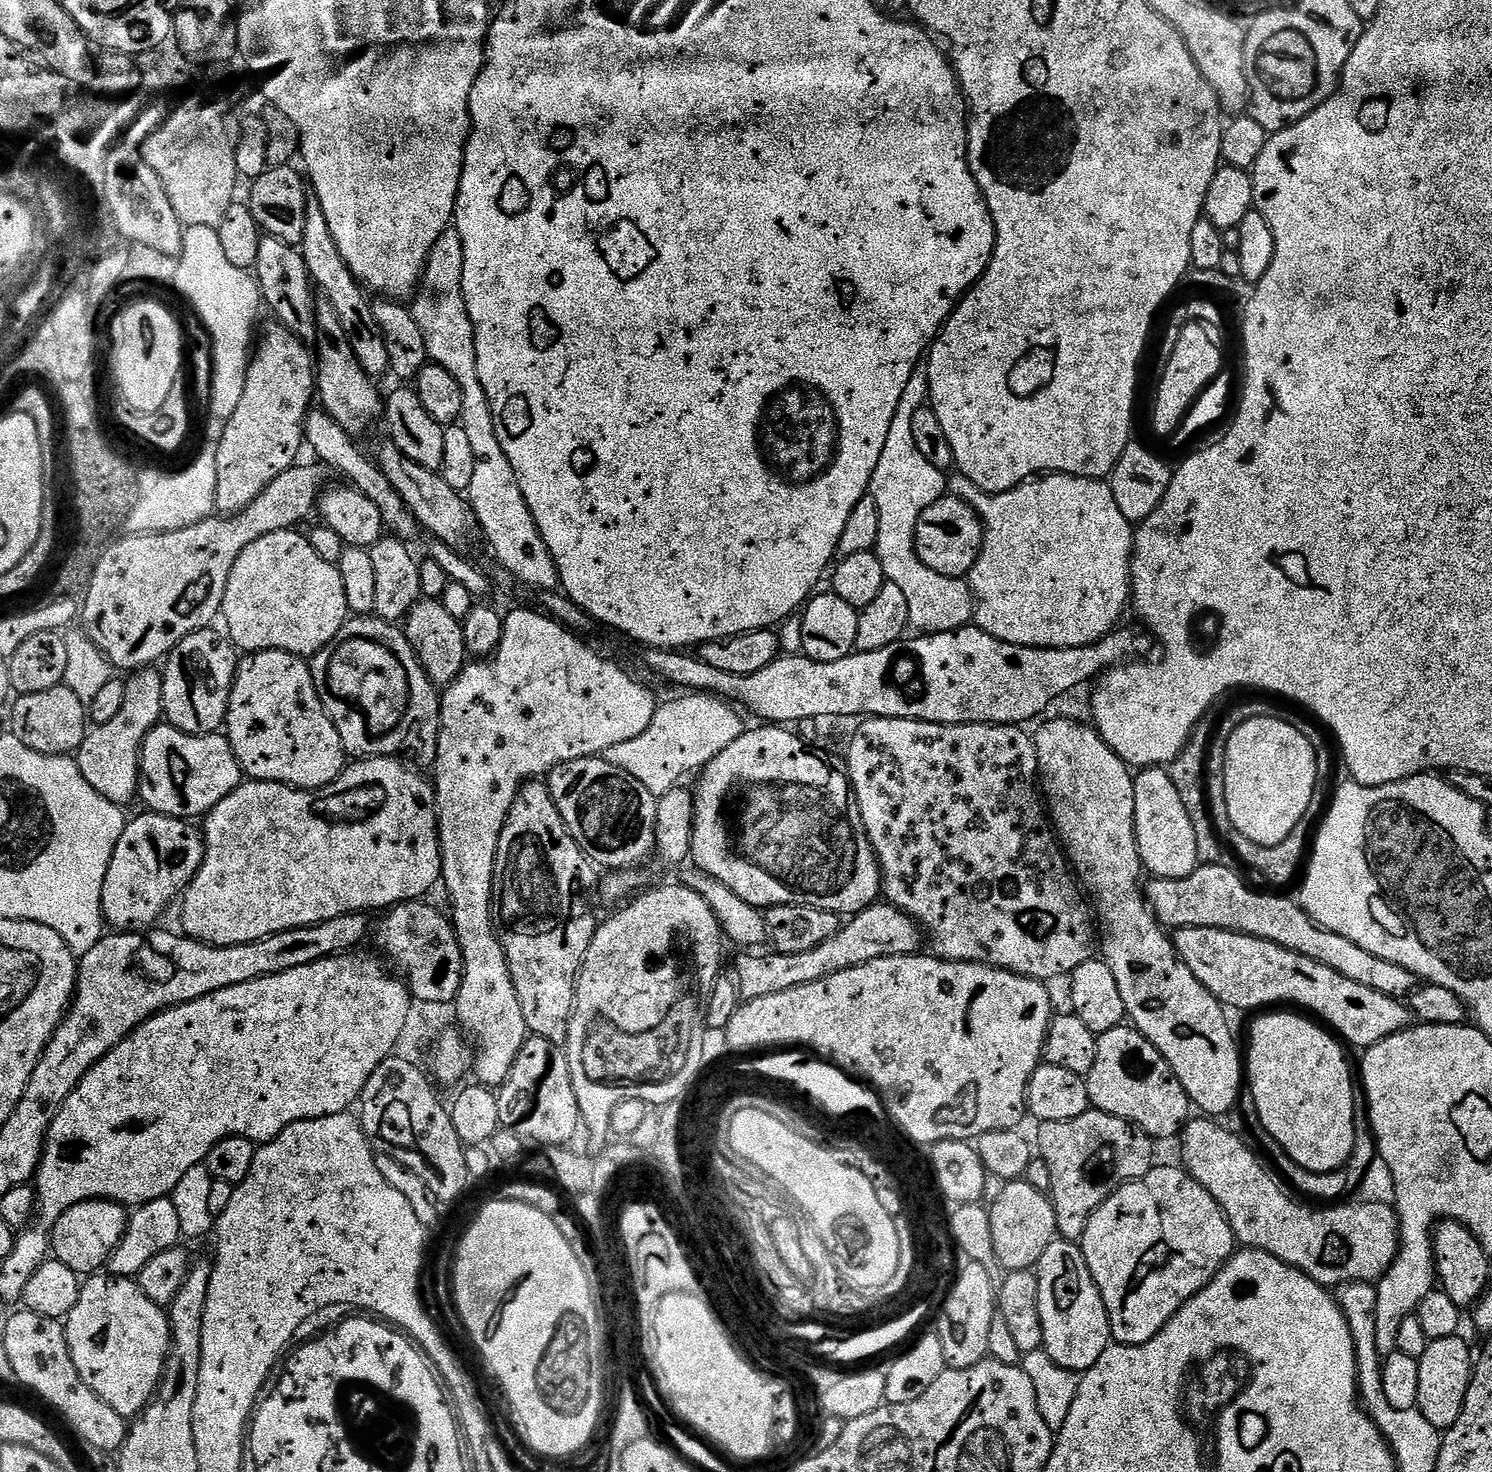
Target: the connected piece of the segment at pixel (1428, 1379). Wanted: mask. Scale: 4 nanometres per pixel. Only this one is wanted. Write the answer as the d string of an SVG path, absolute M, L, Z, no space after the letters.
M1463 1335L1450 1338L1429 1340L1426 1354L1419 1358L1418 1366L1418 1402L1416 1408L1430 1422L1430 1426L1447 1430L1458 1422L1458 1414L1462 1414L1462 1406L1466 1402L1466 1390L1472 1381L1474 1371L1474 1352L1468 1349Z

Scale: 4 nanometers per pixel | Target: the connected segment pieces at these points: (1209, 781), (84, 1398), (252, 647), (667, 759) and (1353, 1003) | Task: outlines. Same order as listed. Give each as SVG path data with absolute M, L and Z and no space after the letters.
M1232 712L1226 713L1224 721L1221 722L1220 728L1218 724L1208 746L1206 787L1208 789L1208 810L1212 813L1212 824L1216 827L1217 832L1220 833L1221 841L1226 842L1229 849L1232 847L1240 855L1240 860L1246 867L1253 868L1258 875L1265 876L1272 884L1288 884L1295 878L1296 871L1299 868L1301 871L1302 865L1305 863L1306 853L1310 848L1310 837L1313 835L1314 829L1317 827L1318 821L1325 811L1326 797L1334 788L1334 783L1332 784L1332 752L1334 756L1334 744L1330 739L1329 733L1319 723L1301 723L1299 725L1300 732L1306 734L1306 738L1314 746L1314 750L1316 751L1316 770L1318 773L1316 777L1316 789L1312 795L1310 806L1302 818L1302 822L1298 822L1298 826L1294 826L1290 838L1286 838L1286 842L1282 842L1278 846L1262 848L1258 842L1250 842L1250 838L1246 838L1246 834L1242 834L1237 828L1232 826L1230 822L1230 810L1226 810L1226 774L1224 773L1226 770L1226 750L1228 749L1230 734L1234 734L1237 723L1238 716L1235 716Z
M27 1310L13 1311L6 1326L6 1353L9 1355L11 1375L17 1377L28 1388L33 1388L46 1403L60 1411L60 1416L81 1436L83 1443L96 1446L109 1454L119 1453L128 1436L129 1425L125 1417L119 1416L112 1407L78 1374L68 1349L68 1334L59 1320L51 1320Z
M285 530L266 534L266 538L258 538L258 542L242 550L242 554L234 562L234 570L230 570L230 578L226 582L222 621L224 620L225 626L228 627L228 639L241 653L282 650L301 658L311 658L326 647L350 619L339 567L326 562L326 558L318 558L307 535L299 536L298 533L296 530Z
M684 694L681 700L661 703L656 717L638 738L614 746L606 754L606 759L616 767L628 771L642 782L657 798L677 787L687 772L695 773L703 769L734 738L746 731L746 724L740 721L737 709L731 703L712 694Z
M1178 928L1174 932L1174 943L1180 960L1188 967L1190 974L1194 974L1194 978L1198 978L1198 982L1202 982L1202 986L1206 986L1208 993L1219 1000L1225 1009L1264 1010L1269 1006L1295 1006L1297 1009L1307 1010L1313 1017L1321 1016L1316 1018L1323 1021L1333 1033L1339 1034L1345 1041L1348 1039L1350 1043L1357 1044L1360 1050L1373 1048L1378 1042L1413 1027L1412 1009L1404 1000L1378 994L1378 990L1370 990L1370 986L1358 986L1358 982L1350 982L1350 978L1342 978L1342 974L1269 940L1244 936L1241 932L1227 932L1224 928Z

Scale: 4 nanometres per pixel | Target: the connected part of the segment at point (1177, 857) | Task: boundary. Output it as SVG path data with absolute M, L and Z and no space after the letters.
M1167 767L1145 768L1135 773L1134 822L1136 823L1136 845L1140 855L1140 863L1147 871L1148 868L1152 871L1153 877L1161 880L1177 880L1194 874L1194 870L1200 864L1198 838L1194 834L1194 822L1190 822L1186 802L1182 802L1182 794L1178 794L1178 786L1174 786L1171 771Z

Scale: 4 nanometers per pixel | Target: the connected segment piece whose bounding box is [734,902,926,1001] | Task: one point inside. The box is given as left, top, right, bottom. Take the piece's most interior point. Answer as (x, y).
(881, 931)

